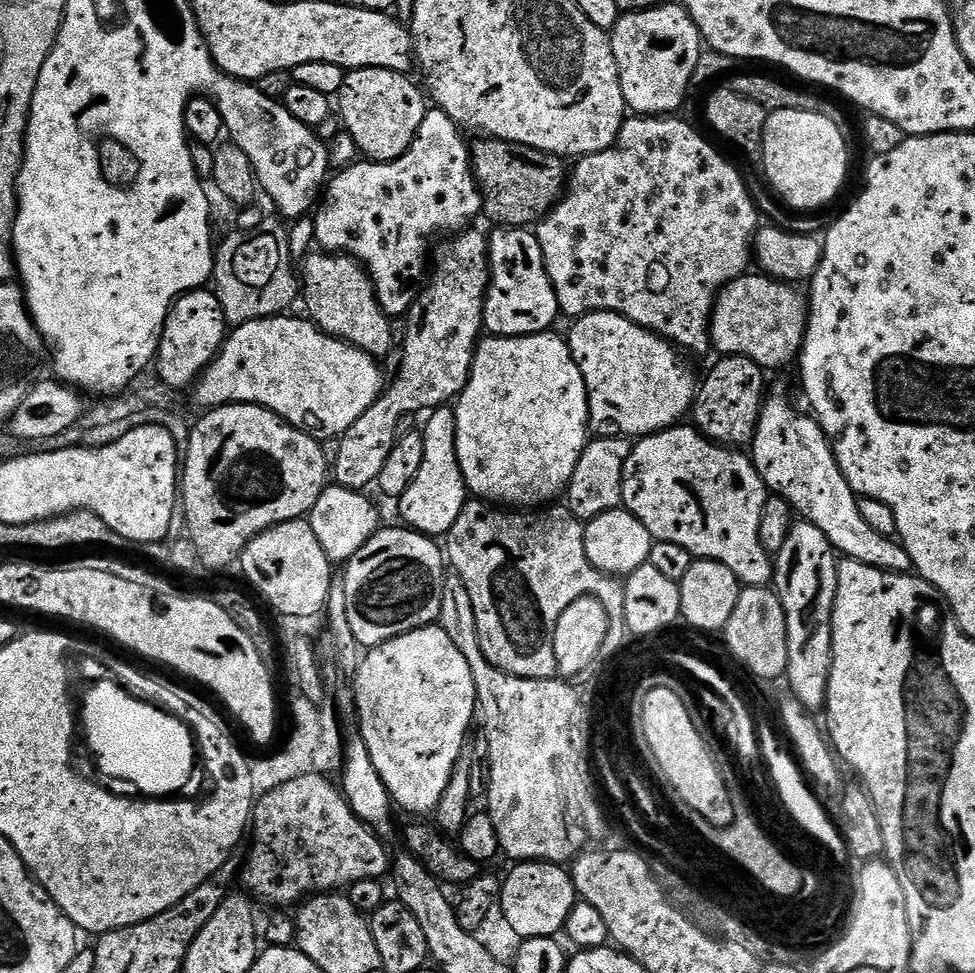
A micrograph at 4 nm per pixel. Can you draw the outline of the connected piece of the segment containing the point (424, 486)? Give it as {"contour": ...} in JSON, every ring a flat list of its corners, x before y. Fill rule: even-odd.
{"contour":[[448,406,437,408,427,420,428,425,423,425,422,428,424,433,422,467,418,469,418,478,410,482,406,494,400,496,398,507,400,516,404,519,401,521,412,531,433,538,444,538,454,526,454,522,458,522,458,514,462,514,470,493,464,484,464,475,456,453,455,411]]}

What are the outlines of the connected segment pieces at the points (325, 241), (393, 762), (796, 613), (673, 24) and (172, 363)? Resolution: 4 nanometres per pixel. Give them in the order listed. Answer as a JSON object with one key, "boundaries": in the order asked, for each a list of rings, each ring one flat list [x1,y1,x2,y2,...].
{"boundaries":[[[435,106,429,107,416,140,410,146,410,150,402,154,402,158,385,164,360,162,364,164,352,164,345,172,340,172,337,176,335,173,327,181,322,199,315,209,316,244,333,254,353,256,360,261,372,277,377,302,390,318,403,317,420,295,426,280,430,249,434,241,449,234,465,231,471,225,468,223,476,215,481,215,484,200,472,173,469,145,464,145,460,135,461,129,443,110]],[[429,626,427,628,416,628,412,632,407,632,401,636,388,640,385,644,380,644,376,648,369,648,363,653,360,667,356,670,354,681,354,712,360,715,360,725,358,731,362,739,366,742,366,750,370,750,370,762,374,762,374,770,382,778,386,790,392,795,392,803,397,809,405,808,408,812,413,812,413,817,424,818,427,814,435,813,438,802,442,802,442,794,446,794,446,786,450,786,450,778,456,772,461,763,460,751,464,748,464,739,468,736,468,727,474,724,474,717,478,712,476,703,476,691,474,690,474,674,470,674,470,666,466,663,466,658,462,658,454,642,446,635,446,630,439,626]],[[809,520,793,523,782,550,774,554,772,584,776,597,782,602,786,616,786,650,788,670,786,681,792,687,791,695,808,710,823,709,828,698,828,667,832,665,832,607,838,586,838,553,832,543]],[[662,2,650,10,623,13,620,20,610,29,610,39,625,105,638,116,667,116,679,113,676,111,683,106,684,95,690,92,694,66,698,64,702,51,700,31,696,29,696,23,689,18,688,11,678,2]],[[201,287,179,296,168,309,164,329,160,331,154,369,160,375,161,382,168,388,191,389,208,369,212,359,220,353,229,331,230,325,215,291]]]}

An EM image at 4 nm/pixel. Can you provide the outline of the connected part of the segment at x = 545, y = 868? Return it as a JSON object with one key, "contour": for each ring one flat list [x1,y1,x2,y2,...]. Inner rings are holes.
{"contour":[[520,862,503,877,498,897,499,911,504,911,504,920,520,935,520,938,559,937,564,931,566,918,577,902,576,887,571,871,563,864,543,862]]}

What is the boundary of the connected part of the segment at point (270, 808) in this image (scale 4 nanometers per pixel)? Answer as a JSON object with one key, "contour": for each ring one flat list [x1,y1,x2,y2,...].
{"contour":[[327,775,294,778,294,782,282,782,282,786,267,789,261,795,264,797,255,801,250,821,252,849,244,864,244,884,253,897,261,896,276,904,272,906,299,905,305,898,332,894,360,880,380,880,389,875,390,855,384,849,385,841,360,821,345,802,341,789,328,780,331,779]]}

